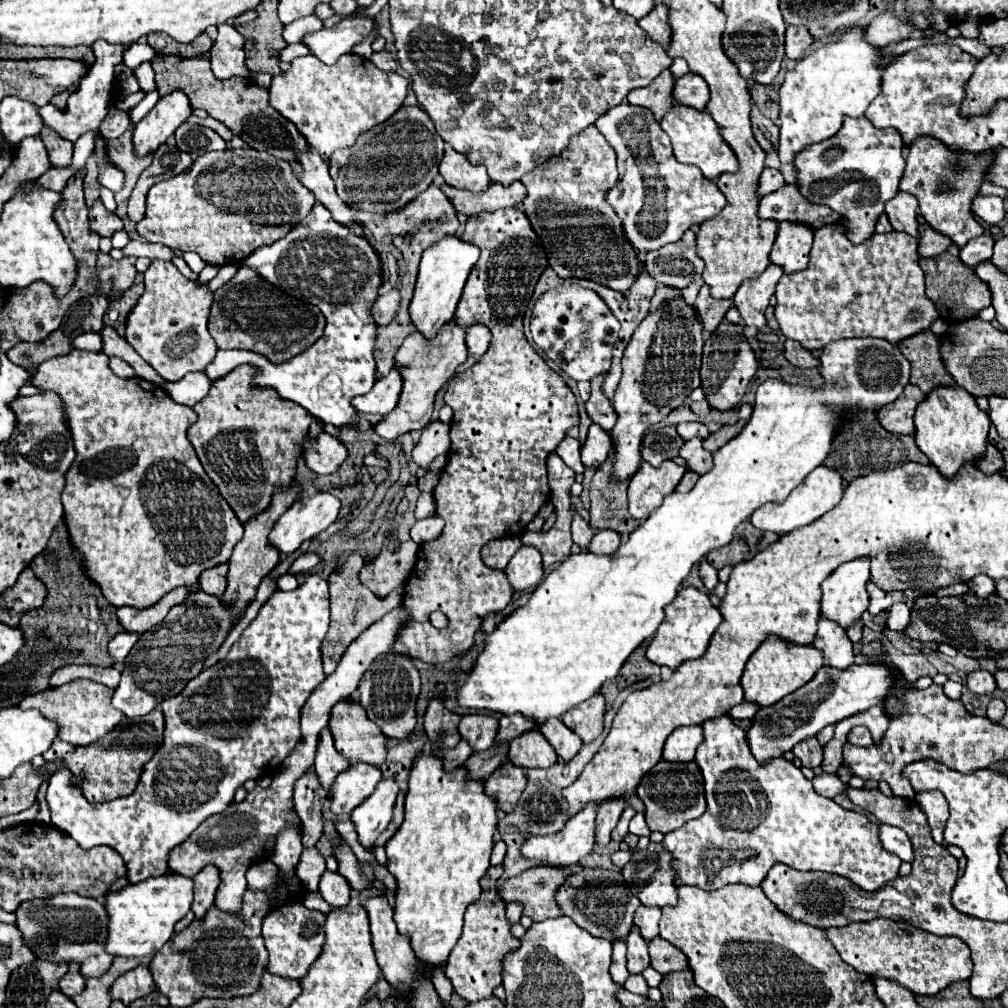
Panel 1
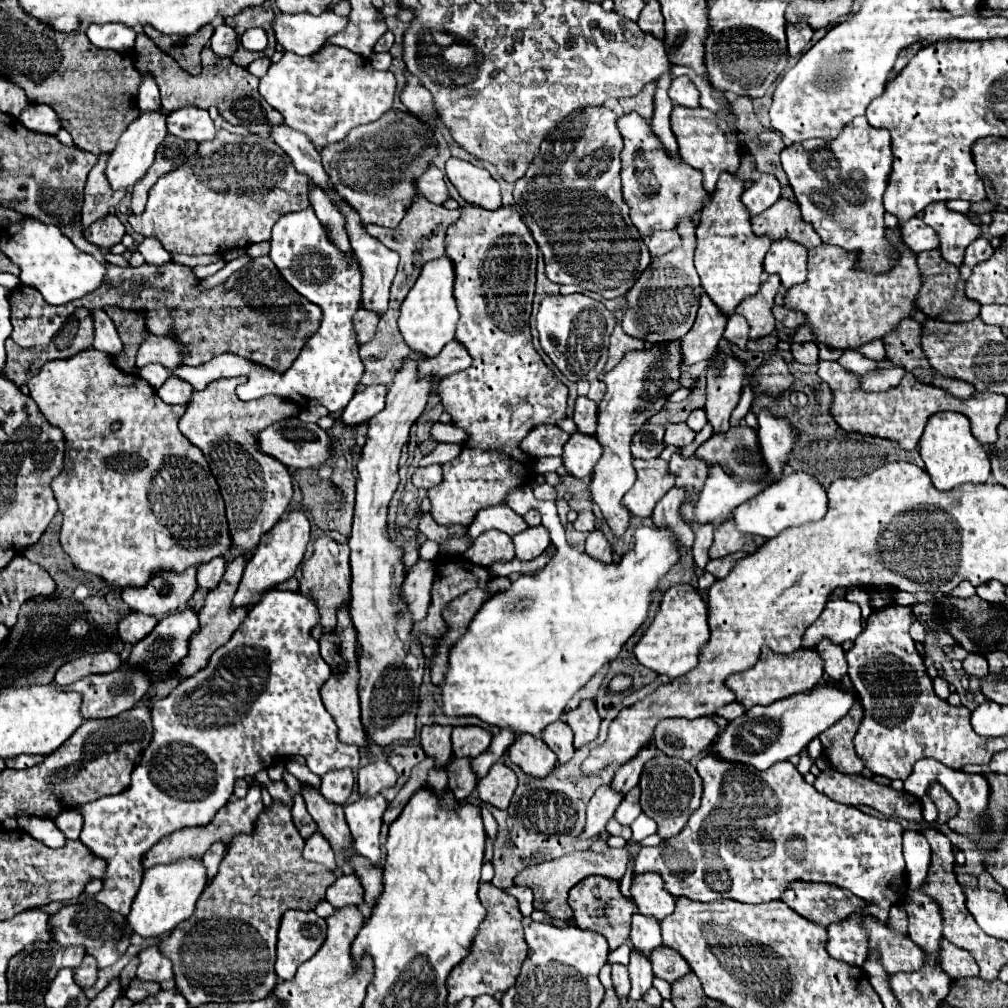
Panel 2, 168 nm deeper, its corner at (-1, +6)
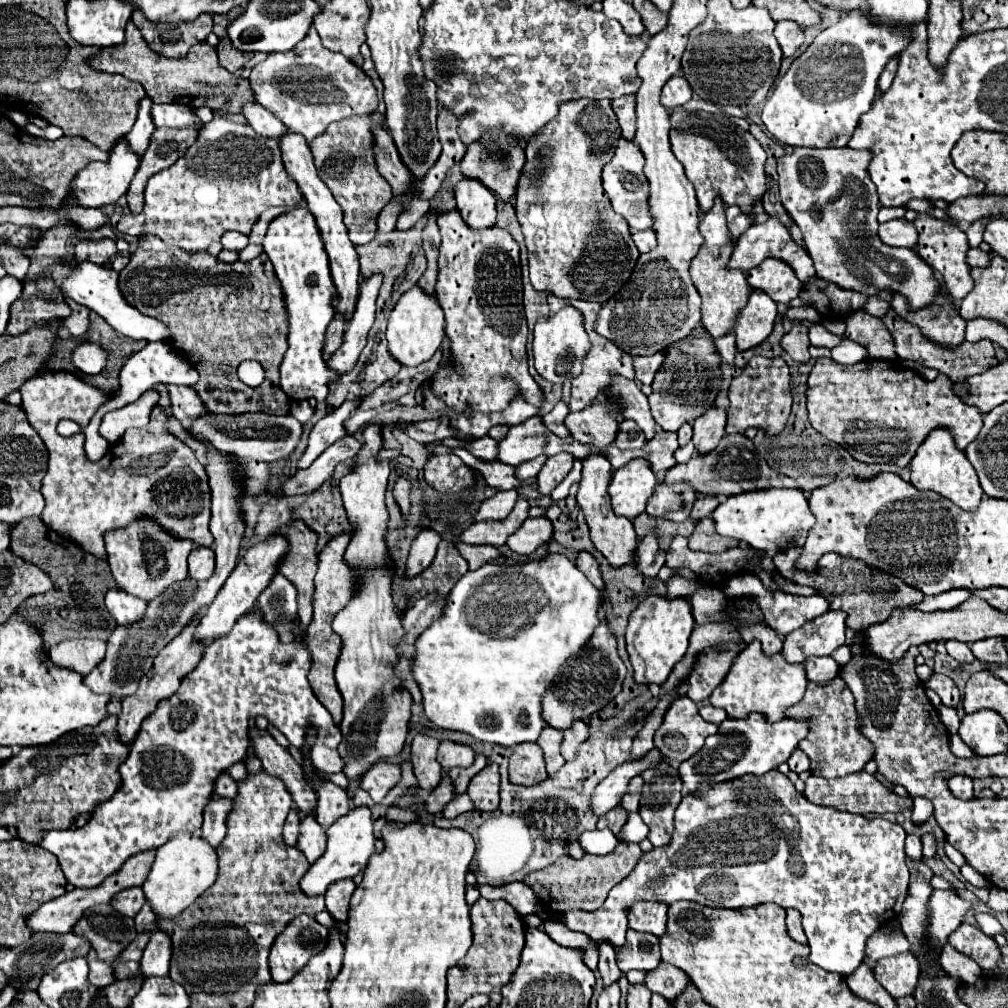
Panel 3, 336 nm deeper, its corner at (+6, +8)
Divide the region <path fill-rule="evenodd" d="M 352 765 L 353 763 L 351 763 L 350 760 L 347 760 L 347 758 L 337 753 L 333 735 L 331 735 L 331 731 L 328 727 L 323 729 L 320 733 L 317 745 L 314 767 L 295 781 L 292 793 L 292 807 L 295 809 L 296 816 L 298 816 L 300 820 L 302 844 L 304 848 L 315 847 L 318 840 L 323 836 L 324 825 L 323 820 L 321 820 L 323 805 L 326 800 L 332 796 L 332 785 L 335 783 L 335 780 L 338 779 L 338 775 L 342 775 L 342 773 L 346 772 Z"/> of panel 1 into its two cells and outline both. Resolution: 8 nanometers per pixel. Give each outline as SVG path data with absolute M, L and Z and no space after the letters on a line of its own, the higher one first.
M326 727L321 731L317 751L314 758L313 771L318 778L320 787L324 788L327 797L332 796L332 785L338 779L338 775L346 772L353 763L335 749L333 735Z
M313 769L295 781L292 793L292 807L300 820L302 844L304 848L315 847L323 836L323 805L329 799L320 787Z

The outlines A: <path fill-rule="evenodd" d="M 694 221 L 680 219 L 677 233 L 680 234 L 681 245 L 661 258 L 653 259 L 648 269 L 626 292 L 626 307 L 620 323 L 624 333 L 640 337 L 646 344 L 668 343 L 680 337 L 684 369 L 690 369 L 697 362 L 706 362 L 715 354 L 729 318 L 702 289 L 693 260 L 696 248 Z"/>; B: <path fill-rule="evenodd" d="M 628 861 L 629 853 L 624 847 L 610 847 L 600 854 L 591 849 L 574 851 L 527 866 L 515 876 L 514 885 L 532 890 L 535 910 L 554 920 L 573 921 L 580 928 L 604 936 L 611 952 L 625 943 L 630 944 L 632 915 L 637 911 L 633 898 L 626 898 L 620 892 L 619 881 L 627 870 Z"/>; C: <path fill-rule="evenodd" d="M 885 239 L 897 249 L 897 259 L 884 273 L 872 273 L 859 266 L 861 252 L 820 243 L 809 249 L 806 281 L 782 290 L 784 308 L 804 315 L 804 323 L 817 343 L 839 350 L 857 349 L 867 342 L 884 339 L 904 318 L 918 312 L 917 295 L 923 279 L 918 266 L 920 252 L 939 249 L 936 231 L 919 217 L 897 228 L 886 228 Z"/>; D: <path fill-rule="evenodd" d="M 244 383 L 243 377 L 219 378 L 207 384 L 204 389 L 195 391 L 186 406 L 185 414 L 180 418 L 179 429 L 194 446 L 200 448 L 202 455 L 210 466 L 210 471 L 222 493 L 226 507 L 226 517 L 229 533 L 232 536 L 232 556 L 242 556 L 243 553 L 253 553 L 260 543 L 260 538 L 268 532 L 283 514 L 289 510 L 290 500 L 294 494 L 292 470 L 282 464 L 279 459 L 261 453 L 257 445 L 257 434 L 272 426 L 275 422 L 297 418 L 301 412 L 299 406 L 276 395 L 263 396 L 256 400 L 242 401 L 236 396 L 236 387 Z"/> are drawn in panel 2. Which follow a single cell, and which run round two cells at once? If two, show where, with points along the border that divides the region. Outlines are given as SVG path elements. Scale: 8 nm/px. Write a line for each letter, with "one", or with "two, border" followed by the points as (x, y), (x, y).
A: two, border (703, 291), (699, 296), (693, 324), (682, 338)
B: two, border (618, 881), (599, 874), (588, 875), (578, 881), (567, 892), (566, 898), (573, 920)
C: two, border (899, 227), (901, 238), (916, 255)
D: one

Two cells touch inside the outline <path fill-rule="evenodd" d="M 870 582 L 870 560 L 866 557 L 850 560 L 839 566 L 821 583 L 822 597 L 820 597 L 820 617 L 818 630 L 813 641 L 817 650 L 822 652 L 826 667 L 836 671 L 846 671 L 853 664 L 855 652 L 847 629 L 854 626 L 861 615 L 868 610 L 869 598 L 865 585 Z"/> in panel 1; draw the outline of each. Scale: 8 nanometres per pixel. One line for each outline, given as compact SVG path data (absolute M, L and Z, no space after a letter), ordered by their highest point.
M868 558L850 560L839 566L820 585L822 590L820 617L839 624L843 631L854 626L869 607L869 598L865 587L868 582L870 582L870 560Z
M819 619L818 630L813 641L817 650L822 652L826 667L836 671L846 671L853 664L855 652L846 631L831 620Z

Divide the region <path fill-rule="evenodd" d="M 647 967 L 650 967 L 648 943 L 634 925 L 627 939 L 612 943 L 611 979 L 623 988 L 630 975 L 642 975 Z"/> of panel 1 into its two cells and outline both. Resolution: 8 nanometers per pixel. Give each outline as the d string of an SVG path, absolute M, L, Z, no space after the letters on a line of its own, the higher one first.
M635 925L625 941L627 971L629 971L629 975L642 975L642 972L650 967L648 943L639 935L639 930Z
M619 940L616 943L612 943L612 962L609 967L609 972L613 982L622 986L622 988L630 976L626 963L626 941Z

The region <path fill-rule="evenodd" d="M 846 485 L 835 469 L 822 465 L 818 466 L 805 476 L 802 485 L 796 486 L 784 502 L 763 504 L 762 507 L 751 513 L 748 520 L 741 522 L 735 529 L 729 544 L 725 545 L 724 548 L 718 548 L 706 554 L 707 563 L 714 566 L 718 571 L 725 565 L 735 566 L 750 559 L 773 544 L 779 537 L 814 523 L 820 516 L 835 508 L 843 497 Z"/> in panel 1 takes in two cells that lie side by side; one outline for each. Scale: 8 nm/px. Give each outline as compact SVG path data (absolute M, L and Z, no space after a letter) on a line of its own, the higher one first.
M820 465L805 476L802 485L796 486L784 502L763 504L751 513L748 522L758 530L773 532L779 537L787 535L795 529L814 523L835 508L843 497L846 485L835 469Z
M744 520L735 529L729 544L706 554L707 563L717 571L725 565L735 566L765 550L778 539L779 536L775 533L758 530L748 520Z

